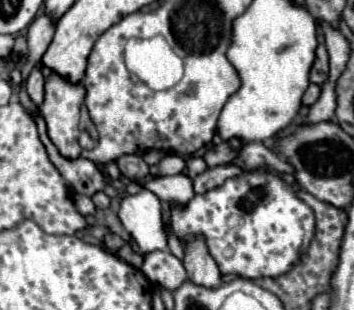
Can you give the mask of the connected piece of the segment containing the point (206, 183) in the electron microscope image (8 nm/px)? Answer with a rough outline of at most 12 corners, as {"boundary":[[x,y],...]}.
{"boundary":[[218,165],[194,177],[198,195],[242,175],[234,165]]}

